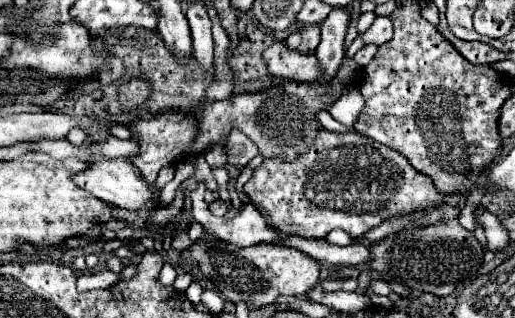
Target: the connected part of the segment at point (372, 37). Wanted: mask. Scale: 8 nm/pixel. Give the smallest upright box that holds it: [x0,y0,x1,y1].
[344,16,393,58]

